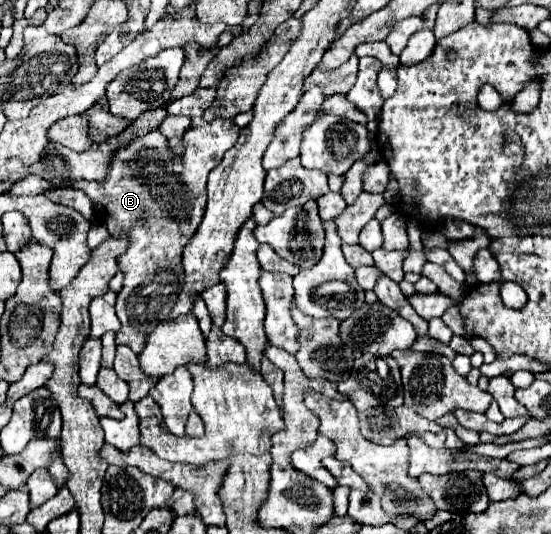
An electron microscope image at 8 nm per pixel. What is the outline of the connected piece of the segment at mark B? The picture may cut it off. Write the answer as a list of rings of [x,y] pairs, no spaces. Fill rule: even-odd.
[[[198,86],[192,94],[182,96],[174,100],[172,104],[168,104],[169,115],[186,116],[194,124],[192,130],[184,134],[184,146],[186,146],[184,156],[172,154],[172,150],[168,148],[168,140],[160,132],[150,132],[146,136],[136,138],[132,144],[128,144],[126,148],[114,154],[114,160],[108,170],[110,176],[102,184],[98,182],[76,182],[74,184],[74,188],[90,196],[94,210],[100,214],[108,232],[114,238],[126,236],[130,242],[128,252],[118,258],[120,272],[124,274],[124,286],[116,300],[116,316],[122,322],[122,328],[116,334],[116,344],[126,344],[136,354],[142,352],[146,334],[150,334],[150,330],[154,330],[158,322],[164,322],[168,318],[178,298],[178,292],[182,286],[182,248],[186,246],[186,242],[190,242],[190,238],[196,234],[202,222],[202,216],[206,210],[206,178],[210,170],[218,166],[218,162],[224,158],[224,152],[230,150],[230,146],[234,146],[240,134],[240,128],[236,126],[234,120],[224,120],[224,118],[212,120],[212,122],[202,120],[202,112],[212,104],[214,94],[216,94],[214,88]]]

